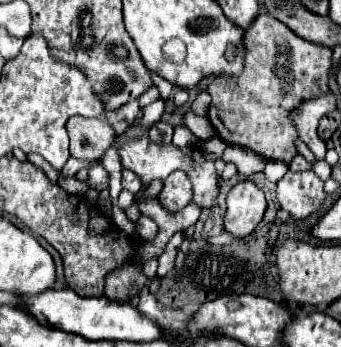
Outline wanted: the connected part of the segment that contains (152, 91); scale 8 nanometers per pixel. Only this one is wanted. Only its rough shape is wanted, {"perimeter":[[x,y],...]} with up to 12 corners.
{"perimeter":[[152,85],[140,98],[140,112],[136,120],[142,118],[144,107],[156,101],[159,90]]}

